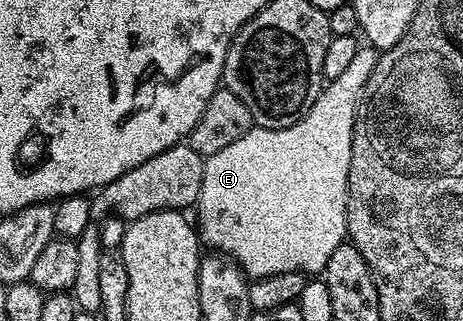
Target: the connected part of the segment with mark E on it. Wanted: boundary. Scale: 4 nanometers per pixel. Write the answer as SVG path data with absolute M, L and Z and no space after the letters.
M362 46L354 54L350 67L339 78L321 87L320 97L302 119L289 128L261 128L253 126L238 142L207 157L202 170L202 190L194 205L198 235L209 249L231 256L244 271L245 277L261 280L274 274L323 273L330 254L345 243L348 231L348 171L352 131L356 125L356 111L364 95L366 82L374 74L377 49Z

